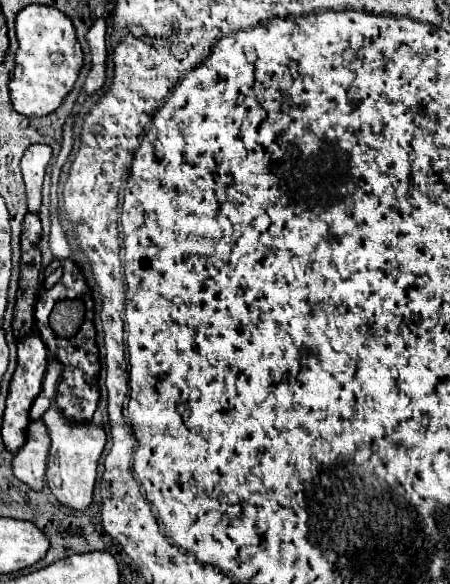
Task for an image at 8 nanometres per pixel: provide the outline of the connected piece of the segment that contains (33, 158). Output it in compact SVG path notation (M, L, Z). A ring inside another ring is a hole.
M33 144L21 160L21 172L23 172L25 186L27 186L29 212L33 212L33 214L39 214L39 208L41 208L41 186L43 186L45 168L51 160L51 154L53 154L51 146Z

